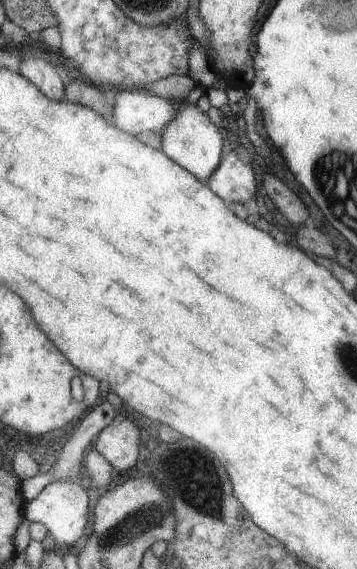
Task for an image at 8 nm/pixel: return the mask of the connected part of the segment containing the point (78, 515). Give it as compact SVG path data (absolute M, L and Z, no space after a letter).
M70 479L44 485L42 491L38 493L38 497L28 501L28 504L24 507L25 518L30 522L42 523L61 551L74 549L74 543L84 535L88 519L90 519L88 493L80 487L78 481L71 481Z

